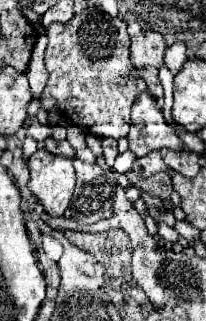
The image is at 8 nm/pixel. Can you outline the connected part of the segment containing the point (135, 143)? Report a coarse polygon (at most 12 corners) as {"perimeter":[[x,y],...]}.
{"perimeter":[[149,92],[131,108],[129,150],[145,156],[153,150],[181,150],[183,142],[165,124]]}

